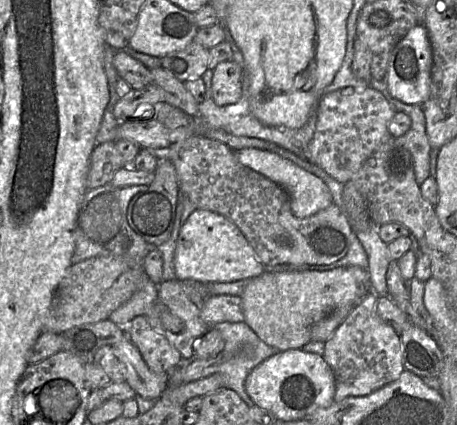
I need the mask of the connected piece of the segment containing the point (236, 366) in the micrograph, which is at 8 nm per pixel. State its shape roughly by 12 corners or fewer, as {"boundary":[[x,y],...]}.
{"boundary":[[245,322],[213,327],[225,341],[217,372],[223,388],[255,405],[245,380],[257,365],[280,352]]}

